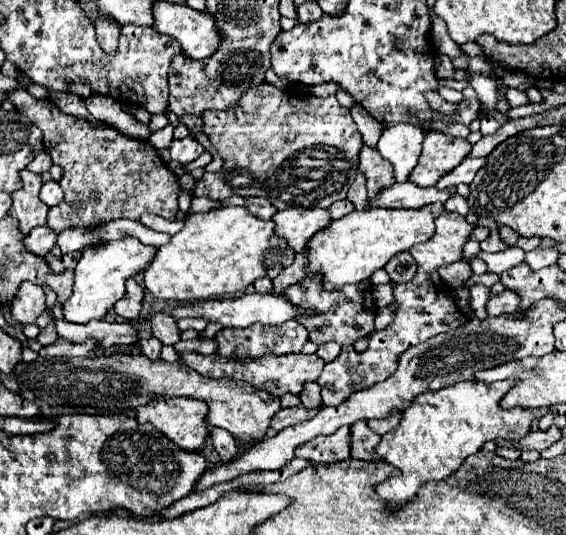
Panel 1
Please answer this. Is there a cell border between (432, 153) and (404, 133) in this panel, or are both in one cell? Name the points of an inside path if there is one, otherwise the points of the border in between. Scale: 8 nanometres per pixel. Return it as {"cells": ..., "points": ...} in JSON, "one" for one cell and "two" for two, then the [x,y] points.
{"cells":"two","points":[[409,180],[412,171],[418,164],[423,149],[425,134]]}

